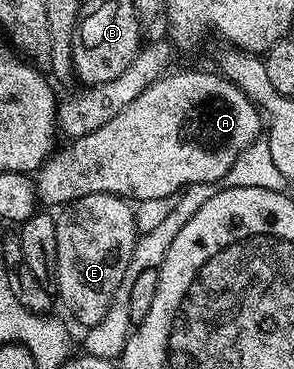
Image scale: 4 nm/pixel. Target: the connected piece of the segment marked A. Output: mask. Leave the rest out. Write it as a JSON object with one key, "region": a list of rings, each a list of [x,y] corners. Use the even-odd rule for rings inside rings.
{"region":[[[181,70],[178,74],[173,73],[166,73],[158,78],[156,82],[151,83],[142,94],[135,96],[135,100],[131,100],[131,104],[127,104],[127,108],[123,108],[123,112],[119,112],[119,116],[115,116],[115,120],[107,120],[107,124],[103,124],[103,128],[95,128],[95,132],[87,132],[87,136],[74,138],[68,144],[65,144],[69,146],[63,147],[62,150],[60,147],[56,152],[50,154],[49,159],[43,163],[41,169],[36,171],[35,174],[38,203],[45,208],[53,208],[49,206],[64,208],[69,203],[79,200],[88,194],[117,194],[120,198],[138,203],[145,200],[155,200],[156,197],[174,197],[178,191],[191,184],[201,184],[203,182],[210,184],[220,183],[224,175],[232,168],[236,158],[249,145],[262,137],[262,111],[231,80],[225,78],[221,73],[212,72],[212,74],[208,74],[205,70]]]}

